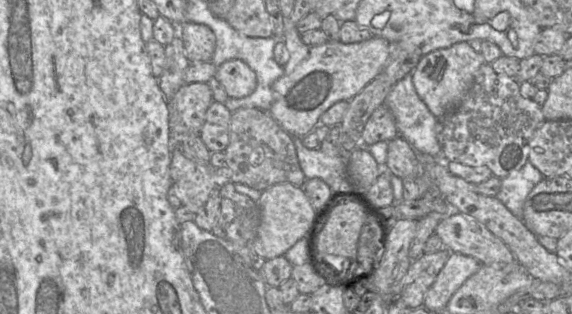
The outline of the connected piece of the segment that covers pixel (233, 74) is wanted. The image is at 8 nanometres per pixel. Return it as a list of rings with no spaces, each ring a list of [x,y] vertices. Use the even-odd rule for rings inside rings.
[[[231,59],[219,65],[214,78],[220,82],[229,98],[247,97],[257,87],[256,73],[241,59]]]

